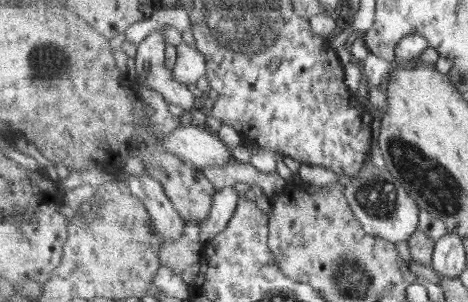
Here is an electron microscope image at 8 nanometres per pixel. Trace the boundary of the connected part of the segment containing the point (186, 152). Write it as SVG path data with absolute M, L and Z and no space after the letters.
M194 126L175 128L164 136L164 148L182 163L191 163L199 170L233 161L231 148L215 133L205 132Z

